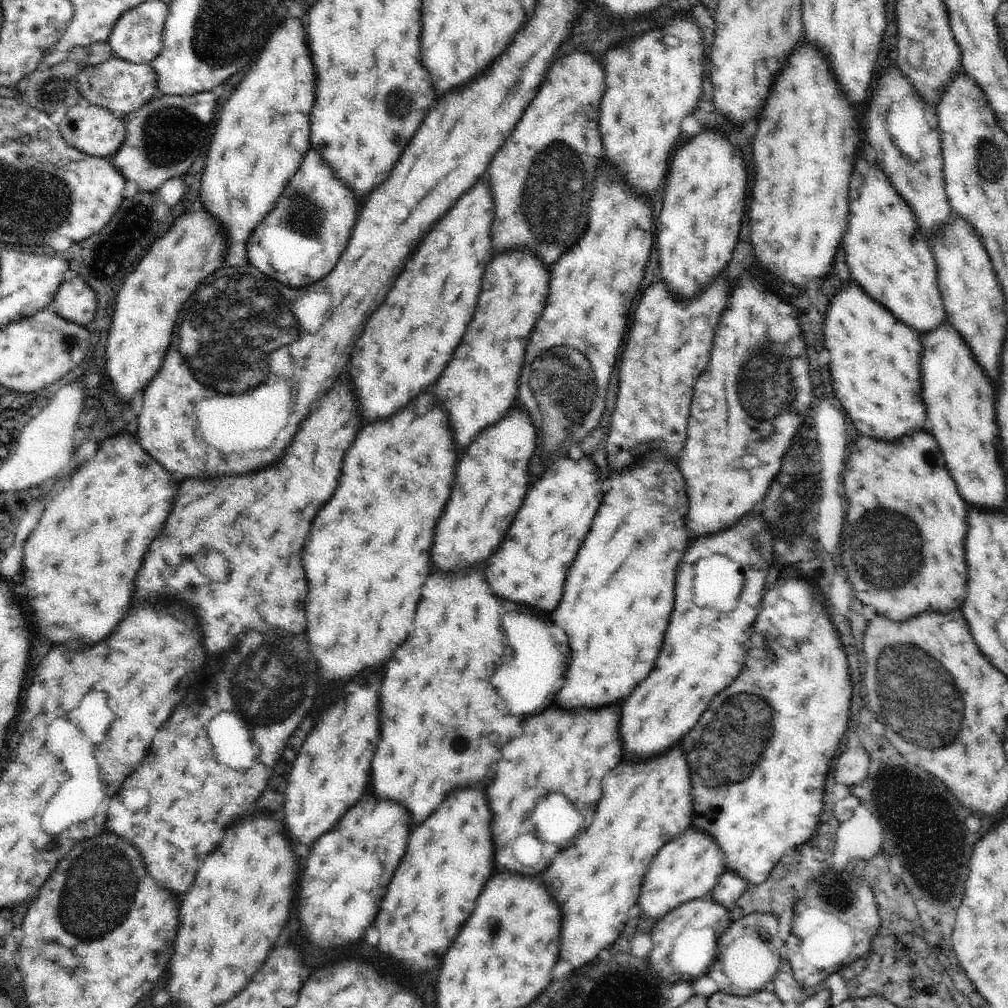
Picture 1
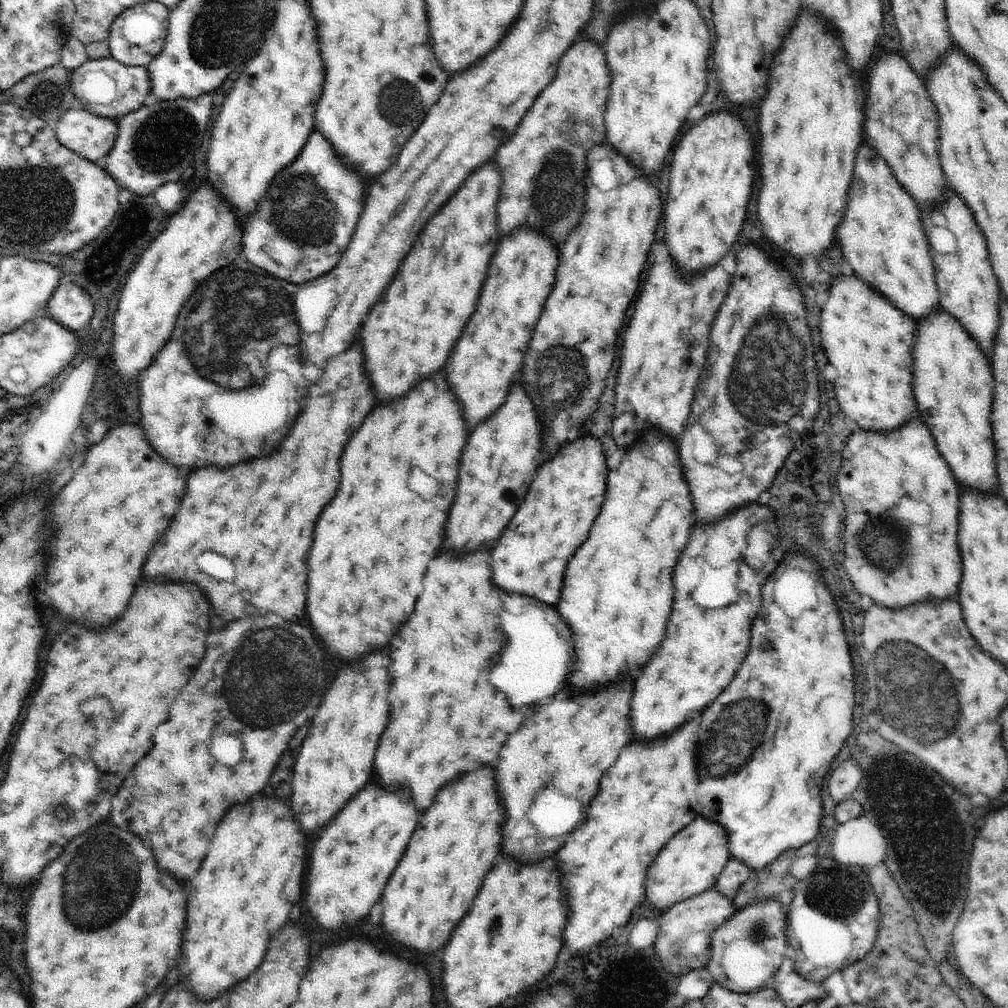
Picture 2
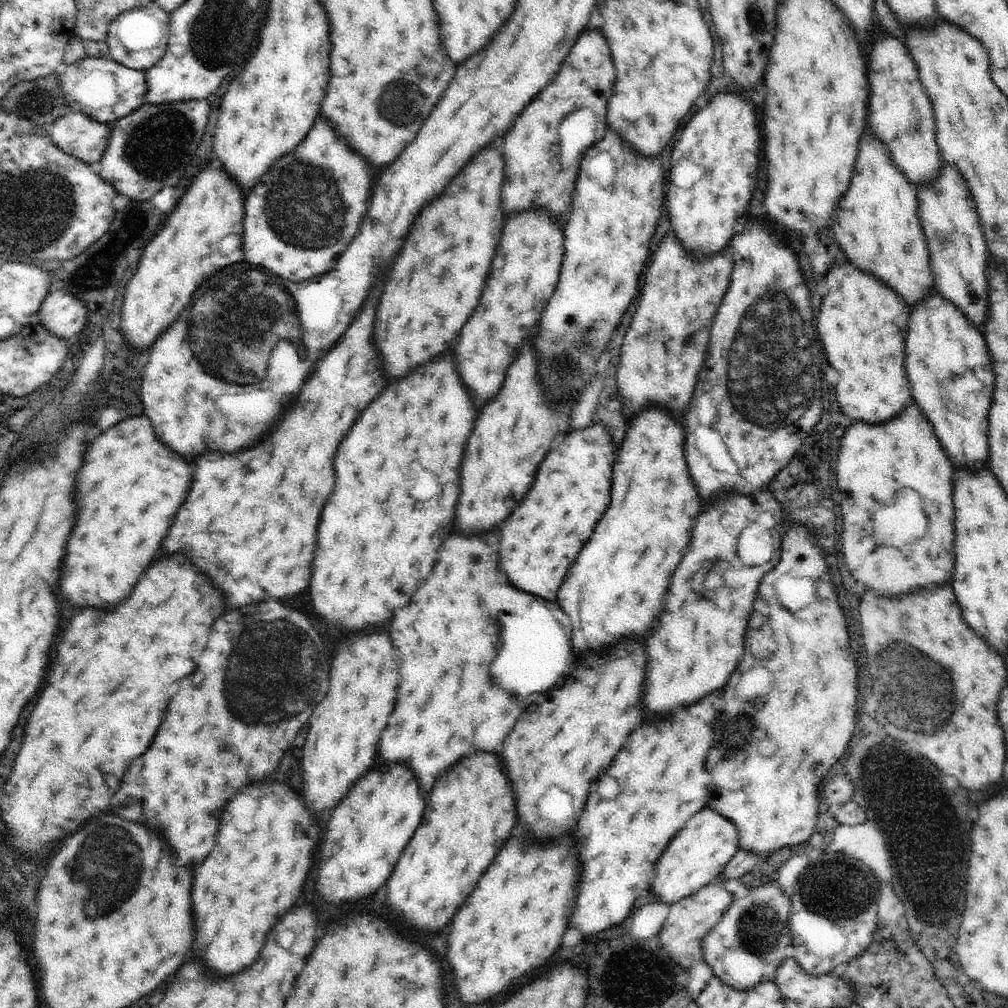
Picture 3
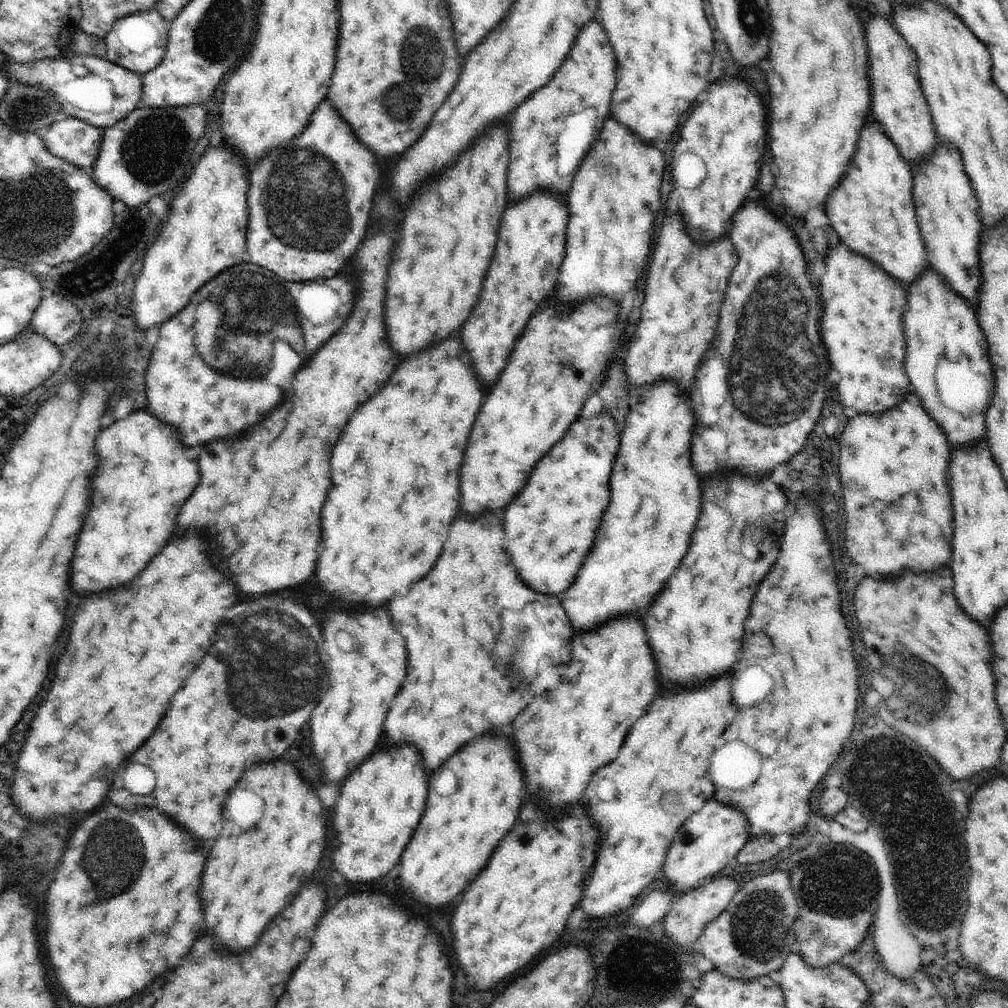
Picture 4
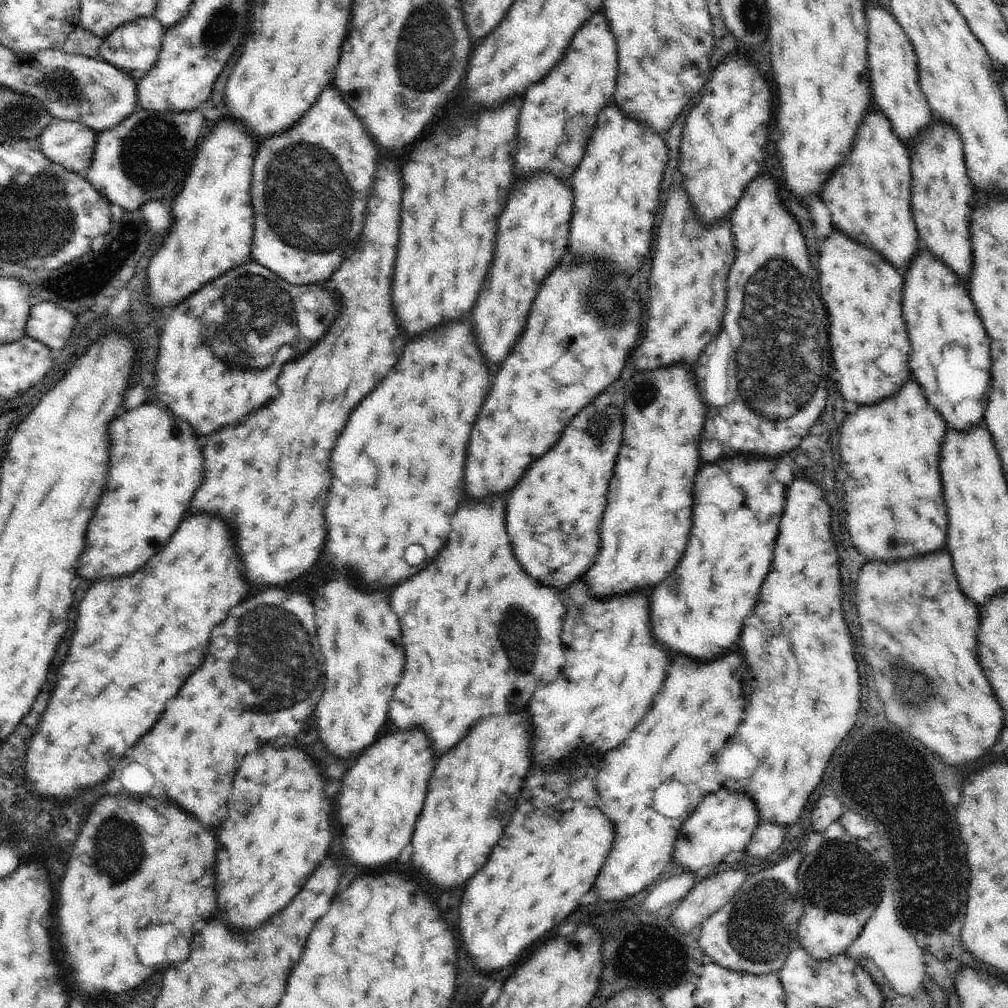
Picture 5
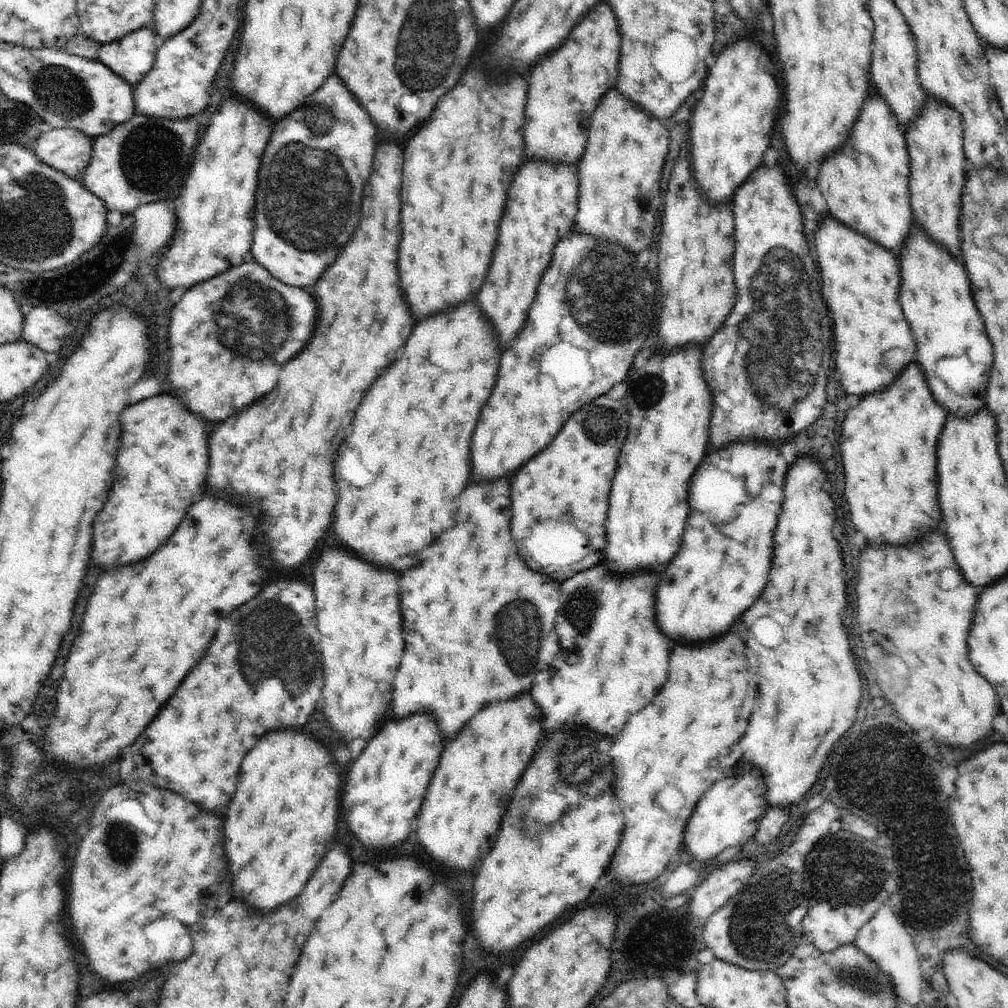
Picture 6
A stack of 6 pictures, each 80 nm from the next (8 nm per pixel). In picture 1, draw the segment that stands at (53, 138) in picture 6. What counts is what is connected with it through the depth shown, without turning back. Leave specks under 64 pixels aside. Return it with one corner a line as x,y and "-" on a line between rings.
79,104
74,105
67,110
60,124
57,125
64,140
70,146
95,157
112,156
127,137
122,116
110,112
108,109
92,105
86,107

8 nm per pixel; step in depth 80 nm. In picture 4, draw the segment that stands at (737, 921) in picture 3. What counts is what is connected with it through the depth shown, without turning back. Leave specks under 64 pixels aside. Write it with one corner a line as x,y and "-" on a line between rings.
789,865
787,870
776,869
771,871
767,875
761,875
758,878
753,878
750,881
744,883
738,889
738,892
732,897
732,900
728,903
726,910
722,914
719,914
712,922
709,922
704,929
704,932
698,937
698,942
700,942
700,955
710,959
713,966
716,967
722,974
728,975
733,979
747,980
751,981
766,975
776,975
777,972
782,968
785,958
792,953
792,945
794,944
794,929
793,924
796,922
797,916
799,915
800,906
796,904
796,896
794,896
794,891
792,891
791,884
791,872
790,868
794,867

